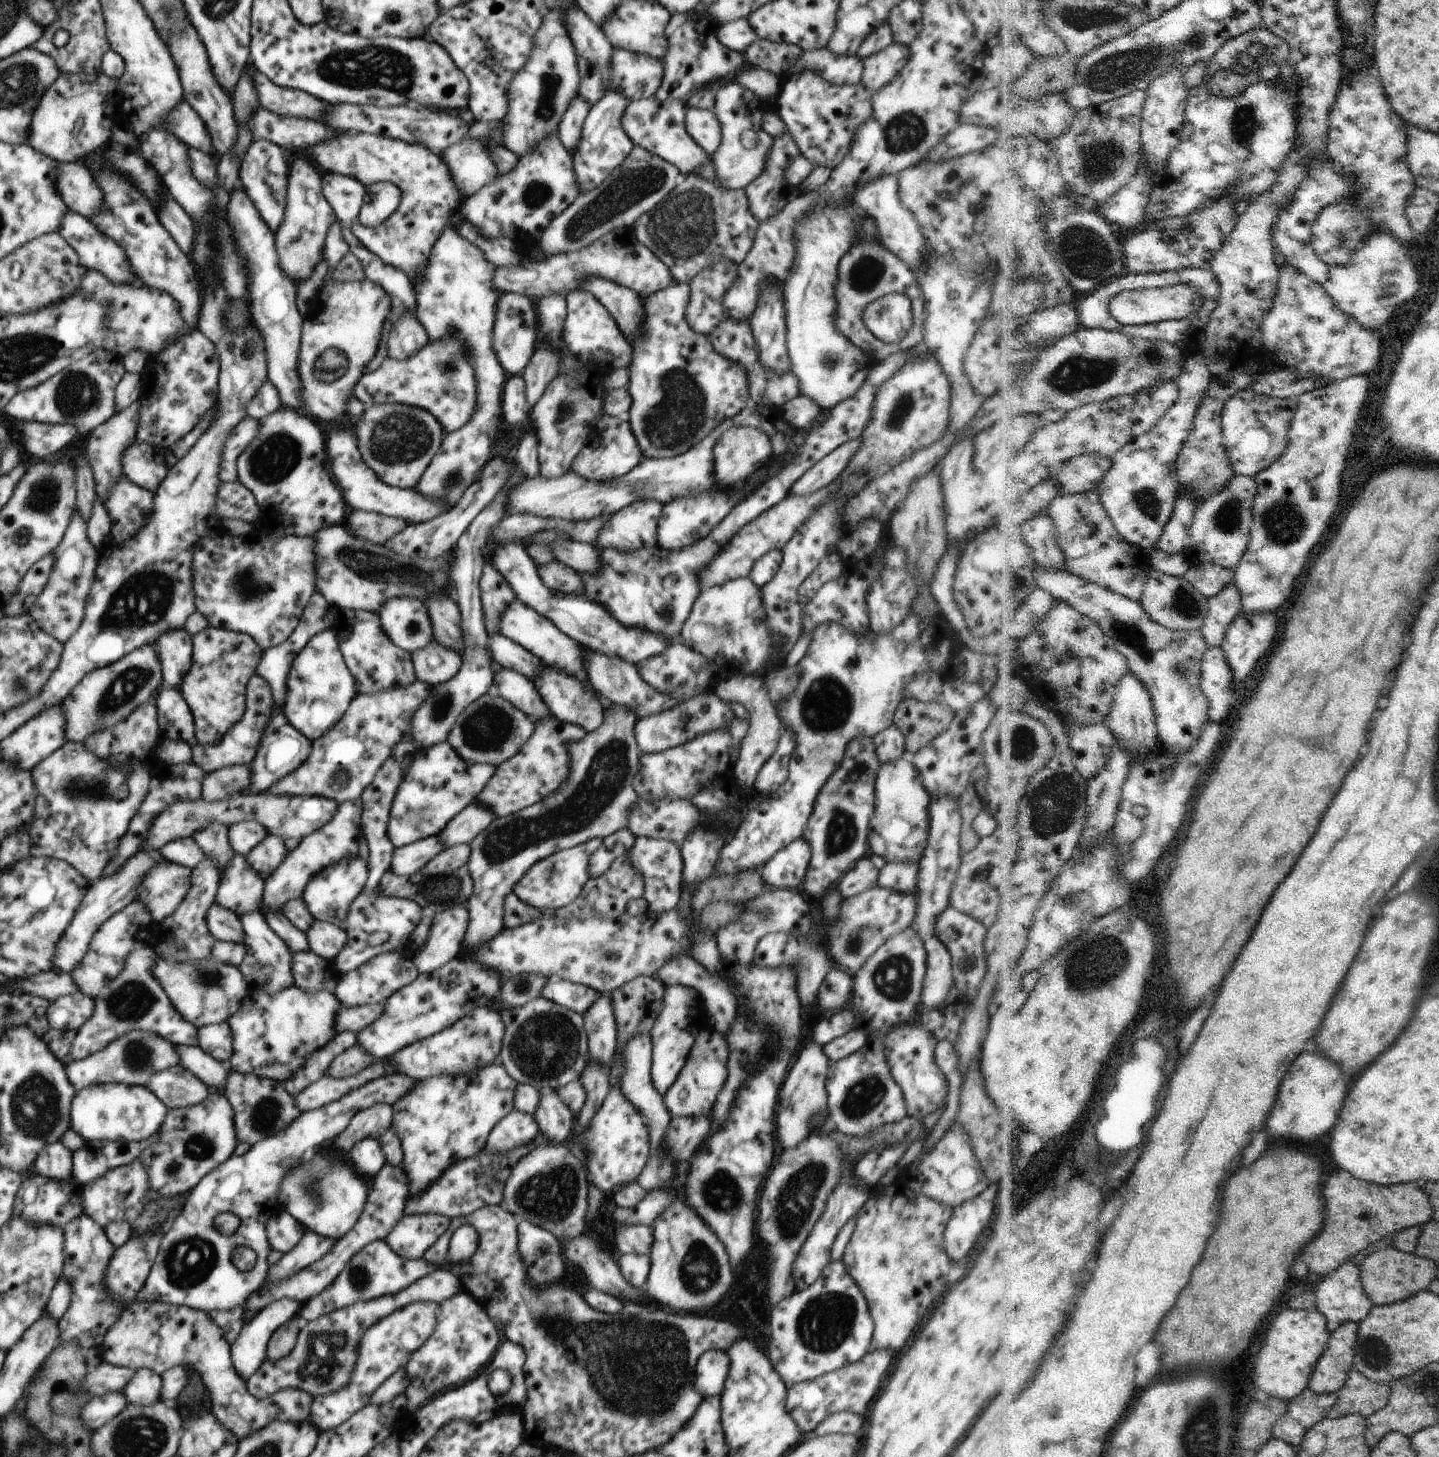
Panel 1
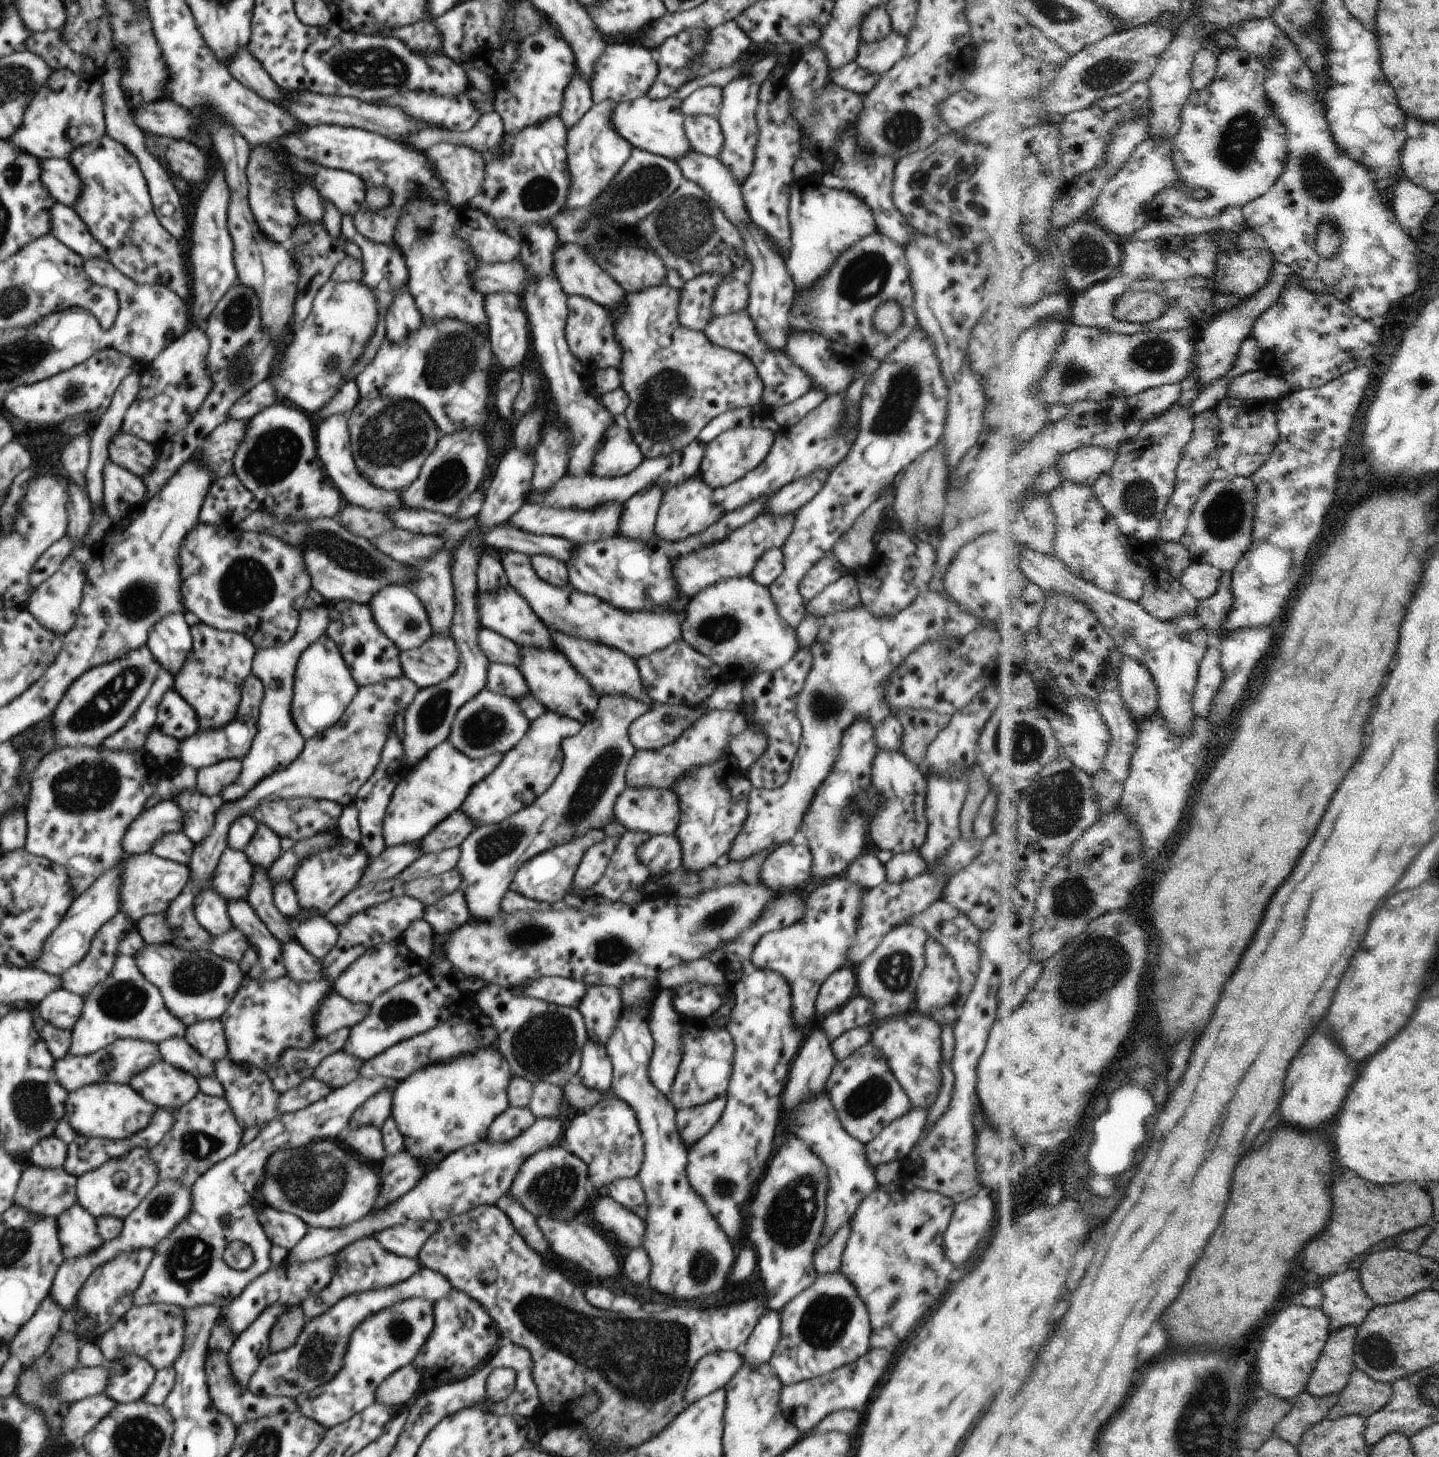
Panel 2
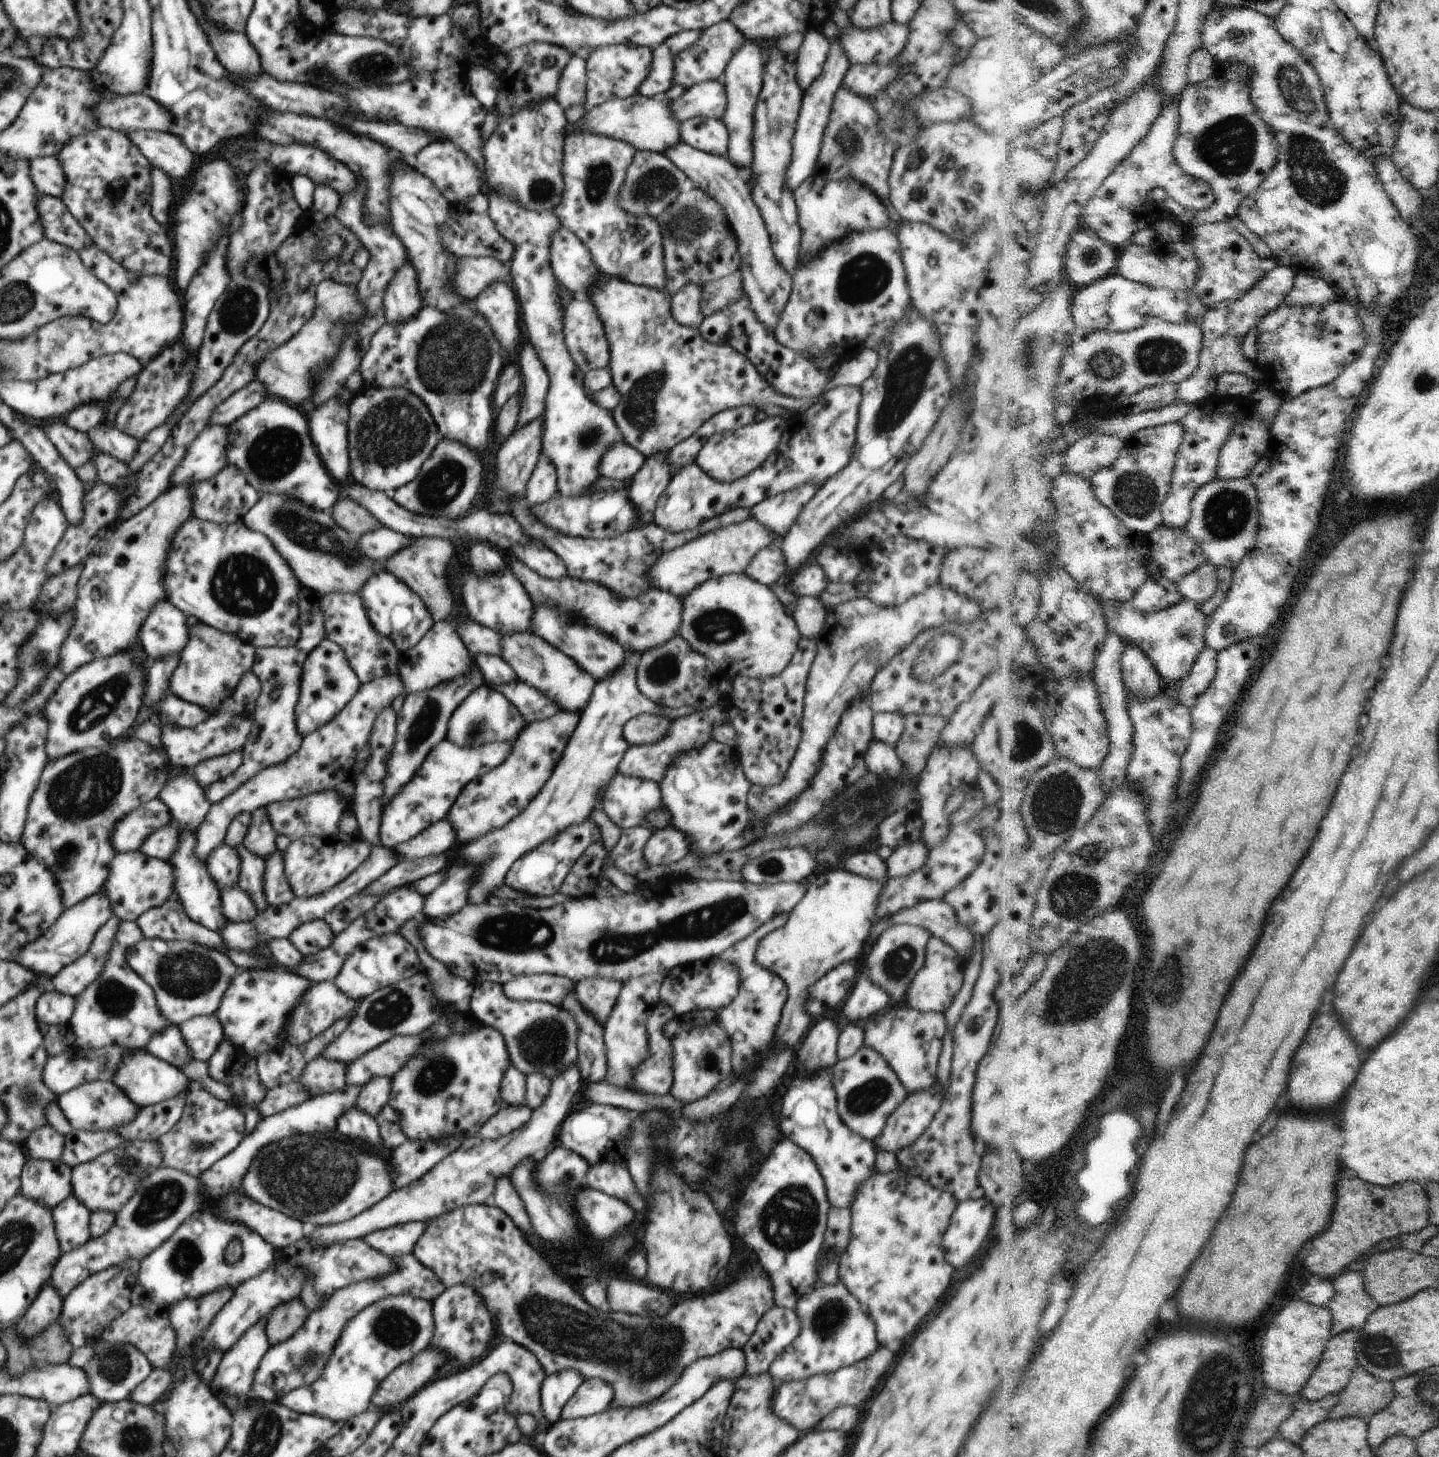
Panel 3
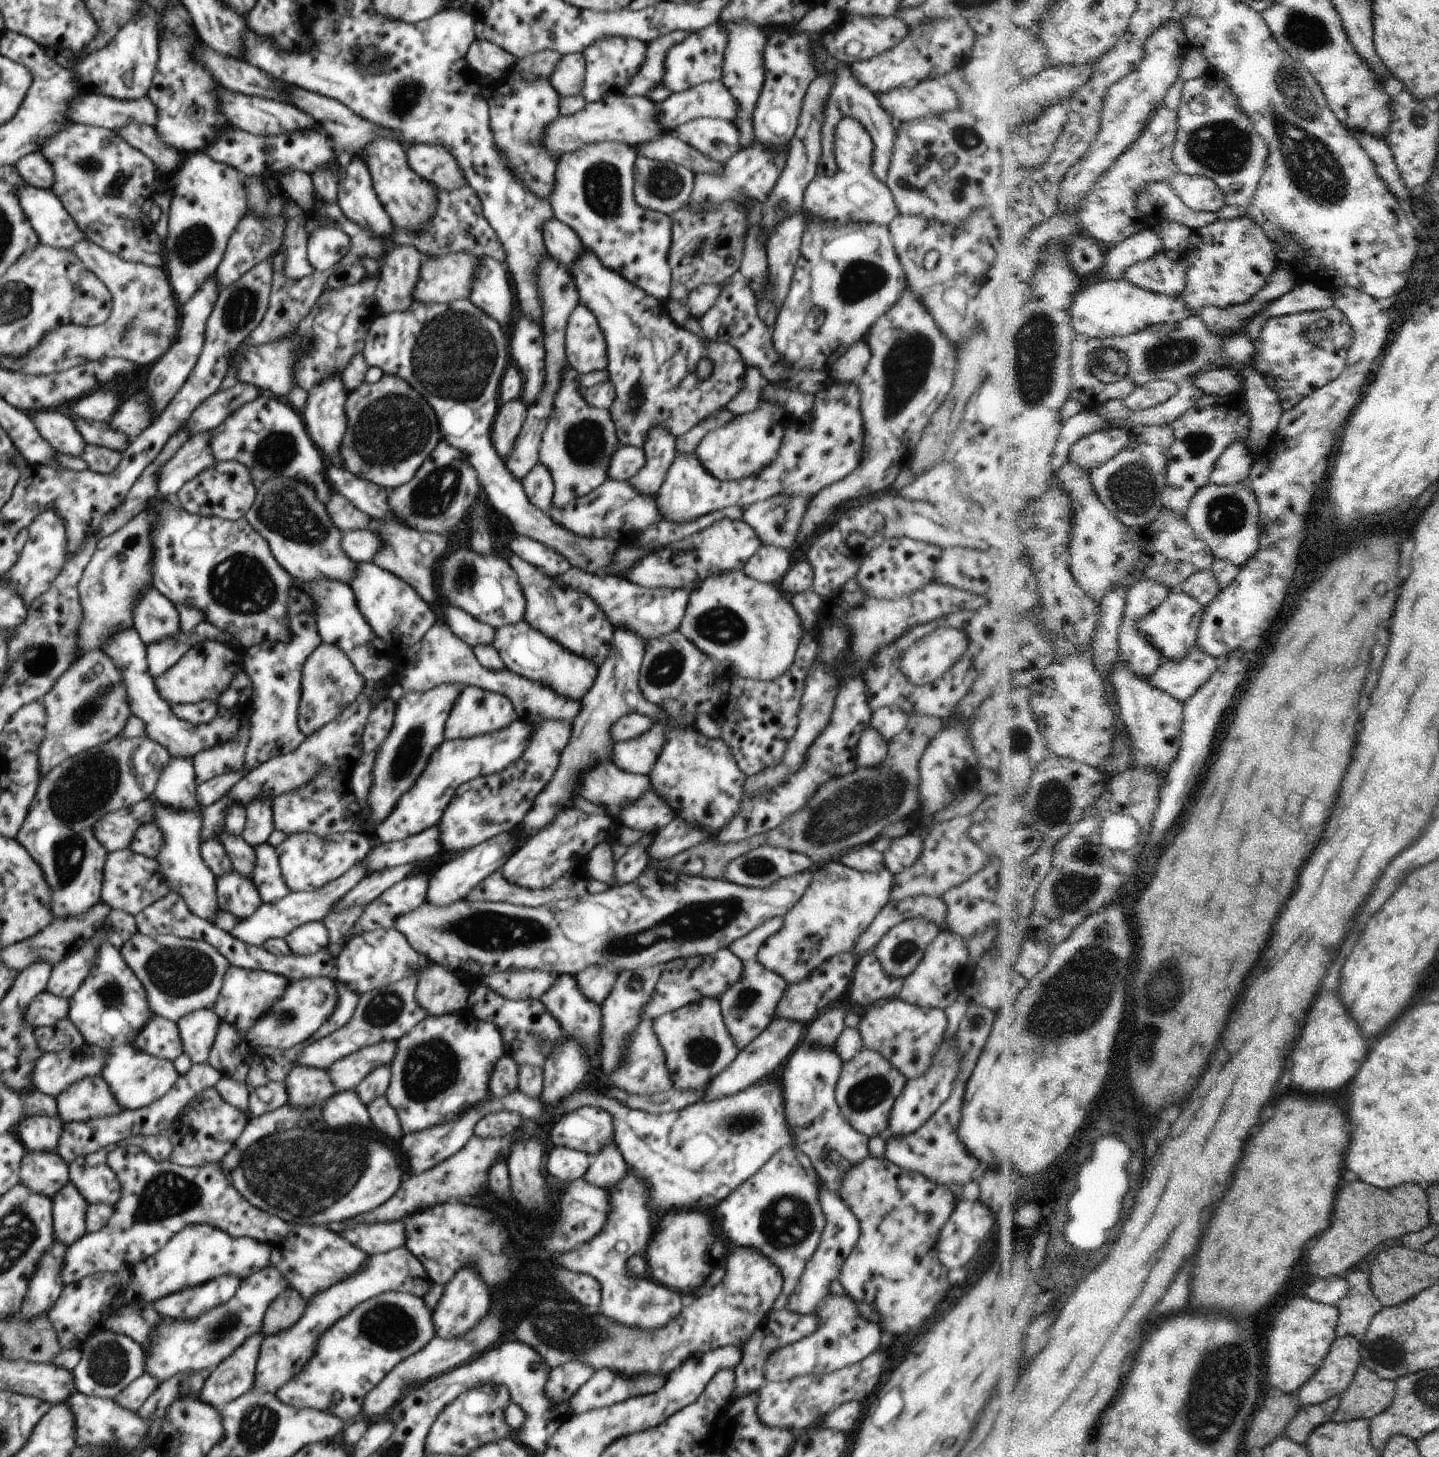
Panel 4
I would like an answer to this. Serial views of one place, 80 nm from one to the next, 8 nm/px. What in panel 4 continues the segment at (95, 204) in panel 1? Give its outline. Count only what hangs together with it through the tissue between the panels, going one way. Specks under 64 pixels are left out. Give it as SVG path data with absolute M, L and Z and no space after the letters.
M40 151L21 158L14 166L26 184L37 189L52 191L55 172L51 162Z

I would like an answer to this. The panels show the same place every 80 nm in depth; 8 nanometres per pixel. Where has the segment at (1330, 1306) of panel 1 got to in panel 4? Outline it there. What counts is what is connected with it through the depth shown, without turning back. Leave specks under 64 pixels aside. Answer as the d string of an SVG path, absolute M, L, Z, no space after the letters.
M1353 1270L1345 1276L1350 1292L1340 1302L1337 1333L1344 1338L1356 1335L1365 1342L1374 1317L1385 1307L1376 1296L1369 1272Z

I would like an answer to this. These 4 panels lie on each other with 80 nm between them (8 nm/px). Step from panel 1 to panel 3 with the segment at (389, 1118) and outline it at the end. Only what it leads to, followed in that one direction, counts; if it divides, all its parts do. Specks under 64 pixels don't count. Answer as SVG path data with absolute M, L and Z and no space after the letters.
M376 1077L368 1081L357 1098L355 1108L372 1118L389 1104L391 1095L391 1080L388 1077Z

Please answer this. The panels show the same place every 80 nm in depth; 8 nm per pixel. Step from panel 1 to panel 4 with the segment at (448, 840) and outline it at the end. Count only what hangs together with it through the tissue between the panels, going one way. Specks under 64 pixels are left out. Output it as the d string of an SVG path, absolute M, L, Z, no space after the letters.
M434 825L404 840L380 844L362 862L373 873L398 865L424 863L442 851L442 848L438 825Z

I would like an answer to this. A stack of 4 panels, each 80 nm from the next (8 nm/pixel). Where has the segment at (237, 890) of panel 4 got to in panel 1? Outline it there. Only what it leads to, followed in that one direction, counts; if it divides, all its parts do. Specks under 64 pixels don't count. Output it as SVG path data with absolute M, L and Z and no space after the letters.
M260 912L246 913L240 917L245 932L244 945L247 955L240 964L240 972L244 975L250 991L262 991L273 995L281 990L294 986L291 960L293 953L288 945L270 928Z

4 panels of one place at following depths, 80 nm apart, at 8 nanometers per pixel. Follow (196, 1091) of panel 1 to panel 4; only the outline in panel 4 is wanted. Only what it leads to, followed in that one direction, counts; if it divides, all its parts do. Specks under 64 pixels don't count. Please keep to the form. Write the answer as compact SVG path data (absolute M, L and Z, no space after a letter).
M134 1045L109 1048L101 1077L110 1085L115 1099L124 1109L141 1109L162 1098L179 1080L173 1061L153 1057Z

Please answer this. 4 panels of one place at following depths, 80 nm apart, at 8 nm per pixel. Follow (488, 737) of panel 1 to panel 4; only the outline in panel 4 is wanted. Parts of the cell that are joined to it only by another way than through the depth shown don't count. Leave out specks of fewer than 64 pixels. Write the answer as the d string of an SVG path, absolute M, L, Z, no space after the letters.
M466 687L456 699L445 724L444 736L448 740L469 739L501 731L518 719L512 701L503 694L478 687Z

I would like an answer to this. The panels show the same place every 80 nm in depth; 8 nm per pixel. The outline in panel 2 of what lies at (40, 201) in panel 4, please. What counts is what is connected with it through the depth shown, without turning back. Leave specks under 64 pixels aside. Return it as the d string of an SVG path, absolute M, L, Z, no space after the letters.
M56 201L51 208L51 232L60 242L79 254L84 261L109 261L109 250L88 230L88 225L74 208L66 208Z

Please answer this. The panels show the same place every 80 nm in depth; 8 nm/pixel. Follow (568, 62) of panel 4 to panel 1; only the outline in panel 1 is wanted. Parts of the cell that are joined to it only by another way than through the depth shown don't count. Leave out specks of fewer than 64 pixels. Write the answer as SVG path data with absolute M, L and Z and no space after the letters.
M577 97L571 102L568 110L562 116L560 128L557 130L564 148L575 154L576 146L578 146L581 139L581 130L584 126L584 121L590 112L591 106L582 98Z

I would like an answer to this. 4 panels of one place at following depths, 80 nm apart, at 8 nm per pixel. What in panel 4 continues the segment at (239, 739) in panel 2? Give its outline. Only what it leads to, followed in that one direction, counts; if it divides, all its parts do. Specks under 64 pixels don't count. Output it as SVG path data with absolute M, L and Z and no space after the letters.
M134 628L126 630L124 634L116 634L112 642L108 642L108 650L104 650L116 666L121 670L126 688L129 705L134 716L141 718L147 728L147 736L166 750L174 758L192 759L200 751L214 748L222 742L232 740L240 730L240 718L248 724L253 701L253 682L246 671L233 678L228 690L225 690L217 700L217 713L210 722L193 725L171 712L169 704L160 696L153 676L149 673L147 654L138 632Z

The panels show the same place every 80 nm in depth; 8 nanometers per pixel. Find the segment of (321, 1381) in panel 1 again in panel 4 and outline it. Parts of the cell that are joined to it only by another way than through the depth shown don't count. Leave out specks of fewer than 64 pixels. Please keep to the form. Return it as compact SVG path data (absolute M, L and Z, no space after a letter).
M406 1247L369 1256L363 1269L313 1296L294 1326L282 1333L269 1335L263 1340L253 1386L262 1393L277 1396L281 1387L290 1382L315 1357L320 1337L332 1324L364 1301L382 1293L412 1293L420 1298L425 1297L432 1288L430 1276L426 1272L422 1263Z

